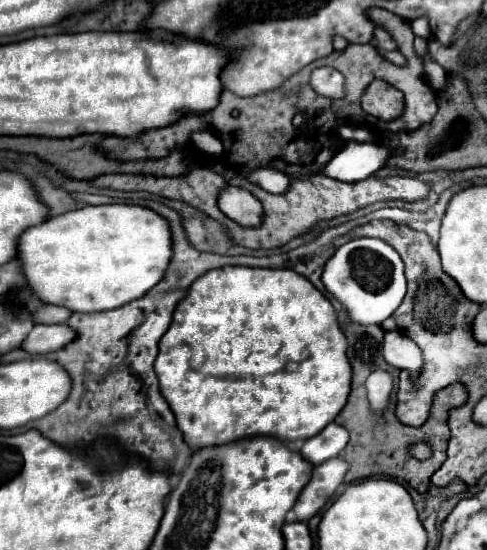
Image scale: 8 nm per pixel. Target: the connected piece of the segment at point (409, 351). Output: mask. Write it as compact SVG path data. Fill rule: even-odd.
M385 333L383 357L389 365L411 371L413 377L417 377L421 371L421 349L407 335Z

